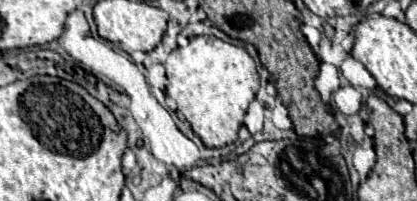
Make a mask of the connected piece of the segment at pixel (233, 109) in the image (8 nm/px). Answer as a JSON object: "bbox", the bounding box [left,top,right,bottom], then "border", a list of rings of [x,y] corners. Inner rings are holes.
{"bbox":[164,37,260,149],"border":[[[192,37],[186,47],[178,47],[168,55],[164,67],[168,77],[166,95],[176,101],[178,113],[192,125],[194,135],[210,149],[234,143],[244,113],[260,87],[256,63],[248,51],[216,37]]]}

